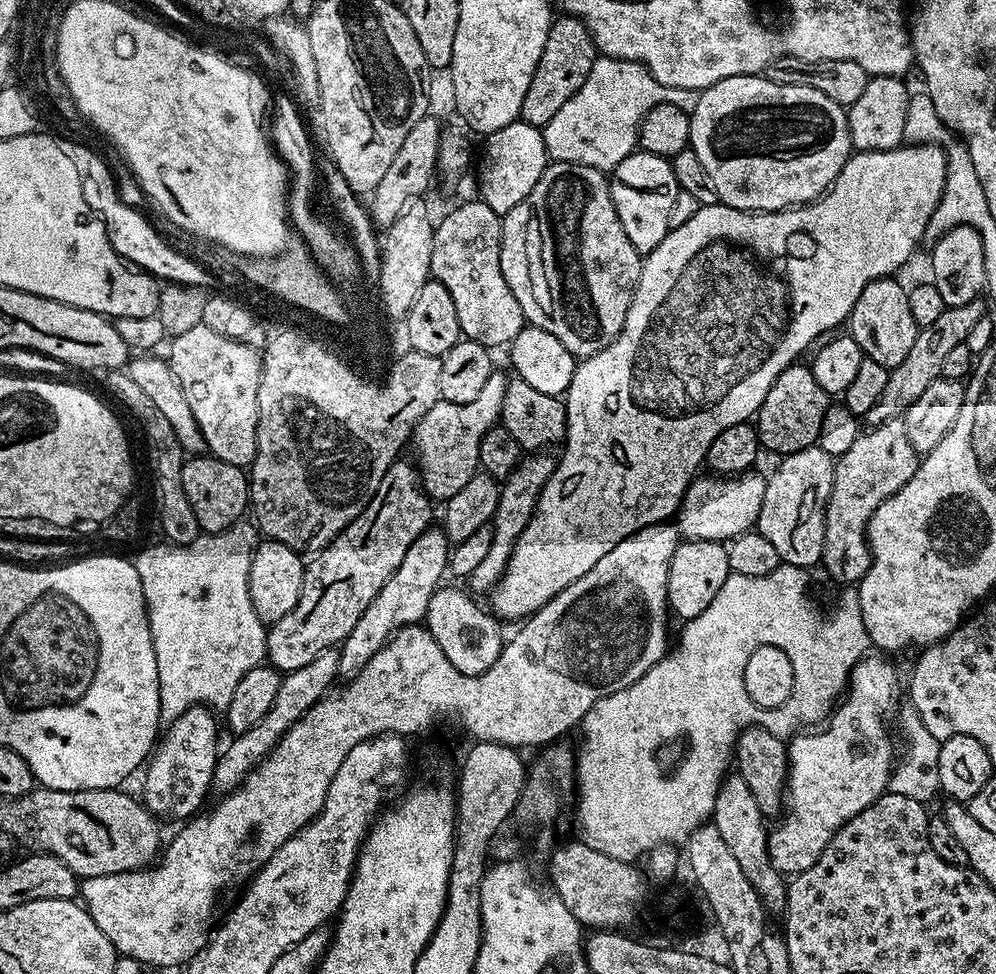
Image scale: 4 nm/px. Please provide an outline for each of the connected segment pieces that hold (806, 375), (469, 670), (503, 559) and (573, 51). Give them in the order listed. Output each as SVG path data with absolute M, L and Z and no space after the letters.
M797 362L778 378L774 378L774 386L770 386L770 394L762 402L760 411L754 417L754 427L760 439L761 449L776 452L777 457L789 456L798 450L813 447L819 441L822 430L822 414L826 414L830 397L822 386L818 386L811 367L807 363Z
M447 584L437 588L431 595L423 621L431 637L459 673L480 676L501 656L506 636L502 634L501 621L491 611L478 606L465 589L462 590Z
M552 454L525 455L520 463L516 465L514 471L508 475L508 479L500 484L498 506L496 507L496 513L493 514L490 521L492 525L490 550L486 554L486 558L482 558L482 563L466 578L467 587L473 593L491 593L492 589L495 588L498 581L502 578L502 574L512 557L514 546L518 542L522 530L530 522L532 512L535 510L536 503L540 497L540 492L546 486L550 474L554 474L556 469L557 457L555 455L548 455Z
M557 15L546 34L546 46L542 46L542 58L538 58L534 78L530 78L526 98L522 98L520 120L543 130L550 118L554 118L554 114L558 114L558 110L562 110L562 106L566 106L566 102L578 94L597 55L594 38L583 22L573 16Z

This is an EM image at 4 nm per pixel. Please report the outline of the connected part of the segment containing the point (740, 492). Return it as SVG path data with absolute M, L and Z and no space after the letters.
M749 470L747 472L742 472L738 476L721 476L719 474L707 474L708 476L704 476L705 474L700 474L693 479L692 483L689 484L686 491L684 491L683 497L680 502L680 507L674 517L674 525L676 524L676 528L681 532L681 537L684 540L718 540L721 542L727 542L732 539L734 536L740 536L744 532L749 531L755 525L756 519L758 518L758 510L762 510L762 494L764 493L764 481L765 477L763 475L759 476L756 473L756 470Z

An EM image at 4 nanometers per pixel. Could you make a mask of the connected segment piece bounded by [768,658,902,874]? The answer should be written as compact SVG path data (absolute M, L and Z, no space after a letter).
M871 658L859 660L848 677L848 686L842 699L833 707L822 730L808 730L793 735L787 741L786 803L782 815L775 821L776 829L773 827L768 834L768 857L777 872L795 874L814 866L836 831L847 820L854 818L854 814L866 810L866 806L888 791L888 780L898 756L888 737L888 715L897 711L901 703L900 692L902 696L902 680L900 684L900 676L890 661Z

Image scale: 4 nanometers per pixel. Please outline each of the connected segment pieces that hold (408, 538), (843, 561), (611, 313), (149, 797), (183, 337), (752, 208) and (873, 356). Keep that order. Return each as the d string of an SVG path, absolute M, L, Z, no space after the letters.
M404 458L397 459L386 470L374 498L332 540L331 544L321 548L307 561L304 569L304 581L302 582L302 594L298 598L298 606L286 614L286 618L278 618L266 630L267 634L267 663L280 673L293 672L299 667L306 666L311 659L316 658L322 650L337 647L349 636L350 630L358 626L358 618L366 614L366 606L374 602L378 590L402 566L402 558L406 558L406 550L414 546L414 538L418 538L433 523L432 520L433 501L422 487L422 481L417 469L412 468L404 461Z
M900 418L869 427L856 439L854 446L835 461L834 482L824 511L822 568L838 583L844 584L840 586L859 585L861 578L870 570L872 552L867 538L870 518L874 510L886 502L886 498L898 494L898 490L914 478L917 467L918 453Z
M561 160L549 163L530 194L502 216L500 225L502 274L522 306L525 321L554 334L577 358L592 356L618 338L640 277L642 254L630 246L626 230L618 222L608 182L605 173L590 166Z
M195 704L193 708L188 708L178 718L171 720L163 729L143 769L145 772L142 802L152 811L153 816L191 818L205 807L204 799L212 788L212 775L218 755L216 716L217 713L213 709Z
M203 323L194 326L194 330L186 330L186 334L178 334L177 336L171 337L170 344L171 343L172 349L169 350L168 354L166 353L167 364L172 368L174 378L177 379L182 388L182 392L186 396L186 402L190 402L190 411L194 413L194 418L202 430L207 451L211 453L211 455L217 456L219 460L225 460L231 464L239 464L241 466L251 465L253 458L256 456L256 435L258 434L258 382L260 381L261 353L257 351L257 349L255 352L250 346L251 343L226 338L222 334L217 334L215 330L210 330L210 326L206 326Z
M764 74L731 76L730 78L722 78L722 82L714 82L714 86L703 89L697 95L696 105L690 113L688 121L690 122L689 145L694 150L694 154L698 154L706 174L710 174L710 179L714 182L714 190L718 190L719 203L743 212L781 212L783 208L794 208L801 204L810 204L814 200L819 200L827 192L830 185L836 181L842 166L846 166L849 156L853 155L854 152L850 142L848 113L841 108L838 102L830 102L830 98L826 98L826 94L822 94L822 90L814 90L810 86L779 84L769 80L767 75Z
M896 278L875 280L858 294L858 302L854 306L850 317L850 334L854 342L864 352L867 359L878 362L890 370L906 358L910 346L914 346L914 338L918 331L914 322L914 314L910 314L910 302L908 301L908 288L900 285Z

